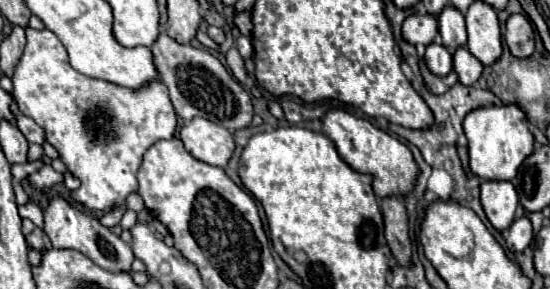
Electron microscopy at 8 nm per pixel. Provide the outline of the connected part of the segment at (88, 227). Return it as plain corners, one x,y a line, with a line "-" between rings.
59,196
47,198
47,208
45,208
45,234
51,238
53,248
73,248
89,256
95,264
99,264
103,270
109,272
133,272
131,264
135,260
135,254
129,244
125,244
119,236
115,236
109,228
105,228
95,216
85,214
81,208
69,204
67,200

